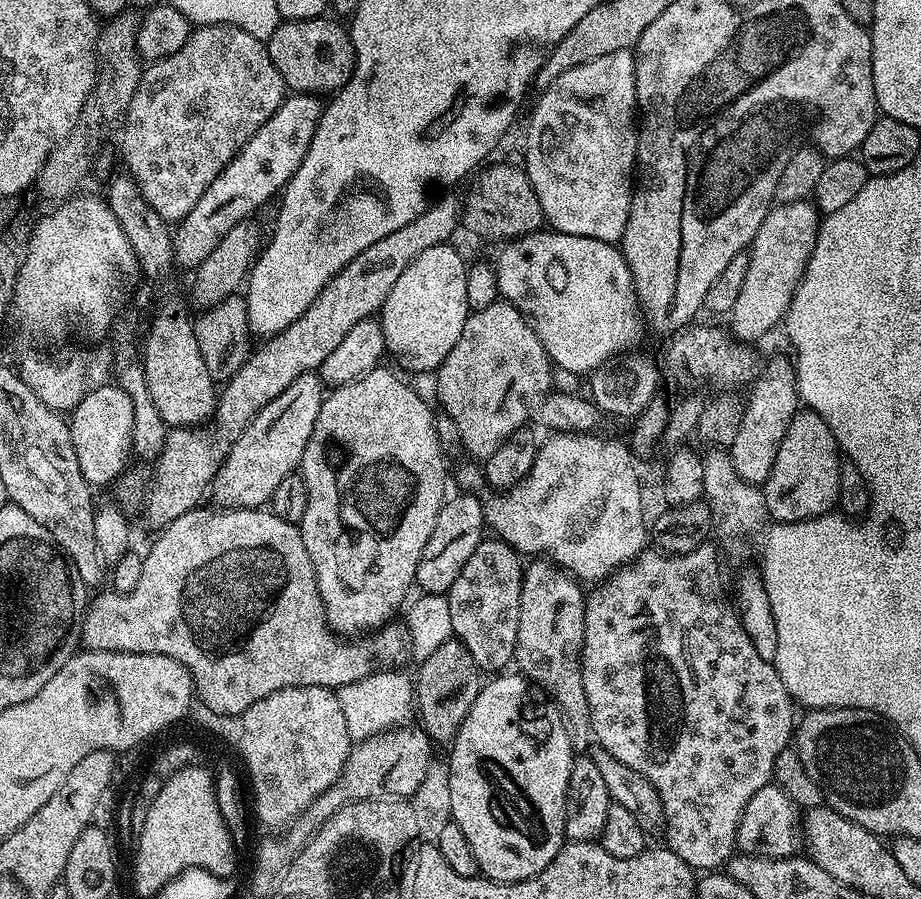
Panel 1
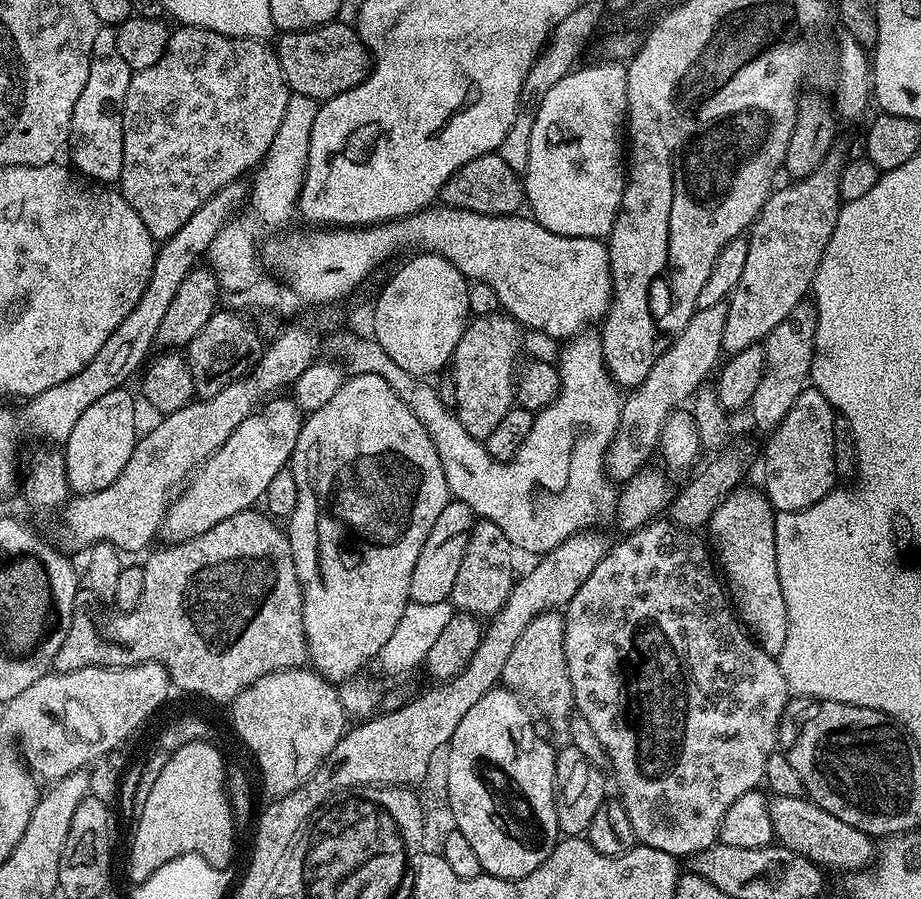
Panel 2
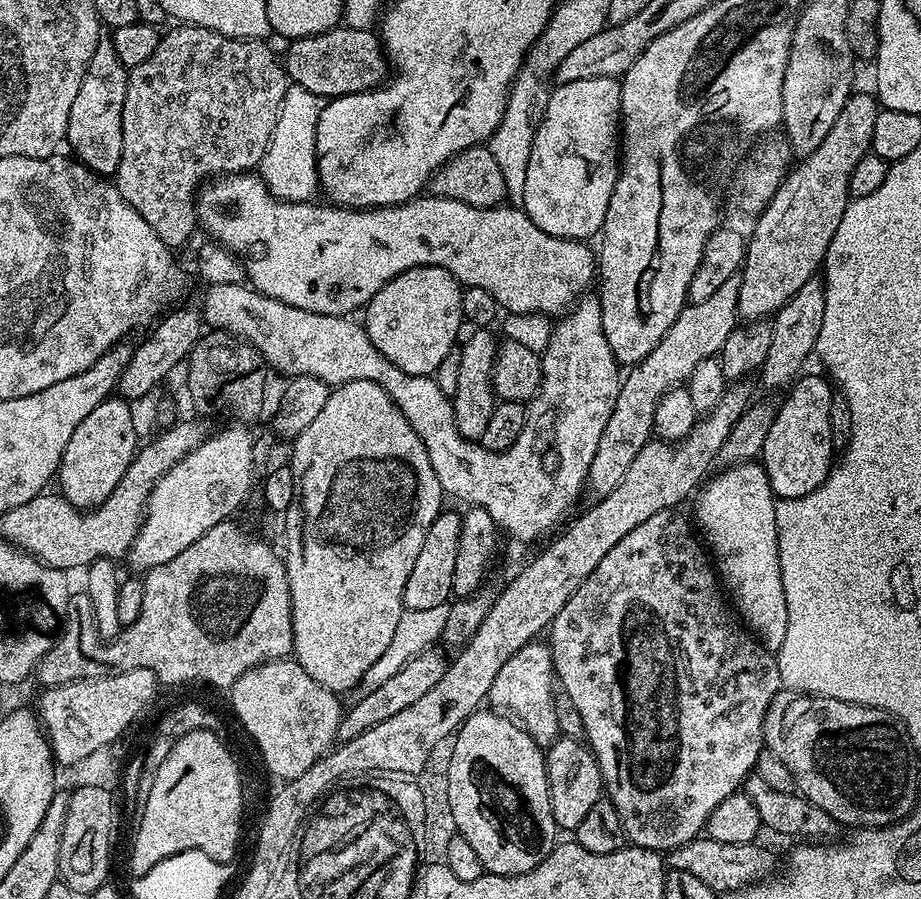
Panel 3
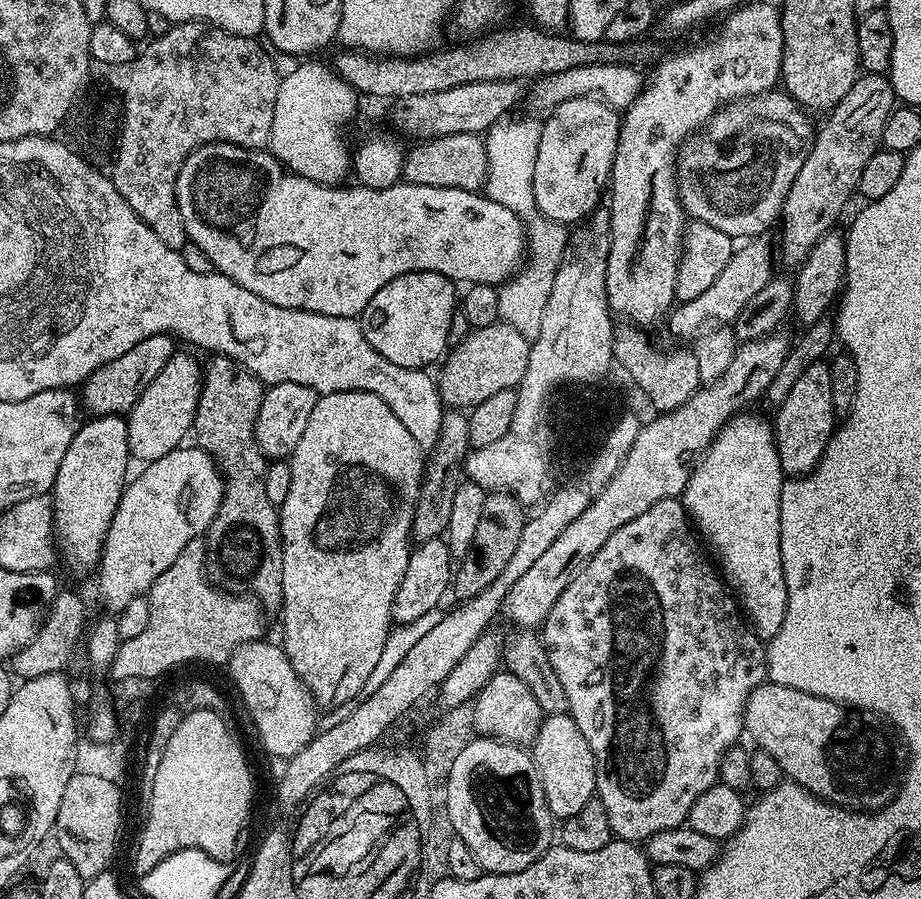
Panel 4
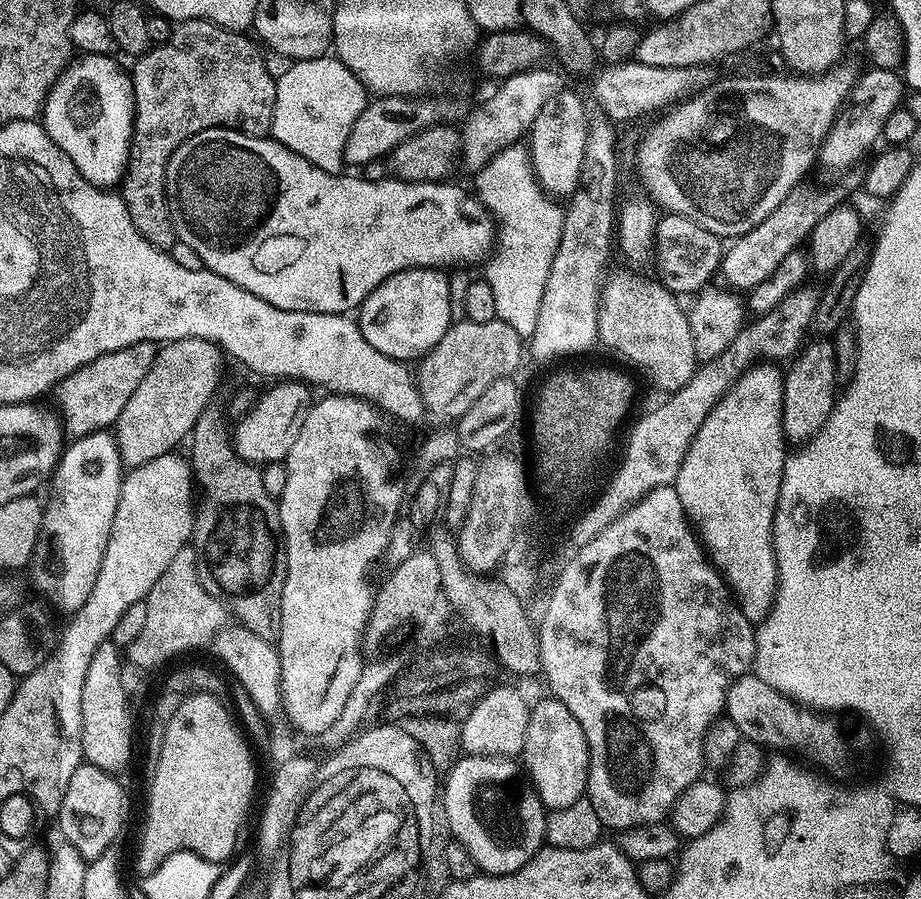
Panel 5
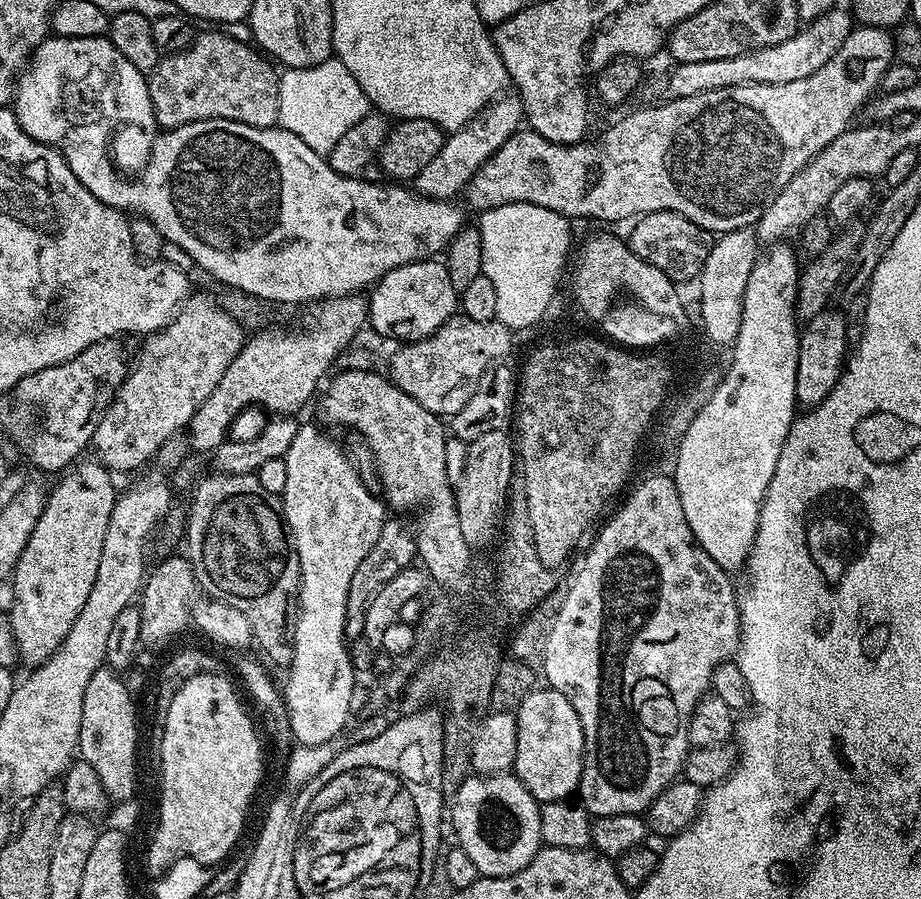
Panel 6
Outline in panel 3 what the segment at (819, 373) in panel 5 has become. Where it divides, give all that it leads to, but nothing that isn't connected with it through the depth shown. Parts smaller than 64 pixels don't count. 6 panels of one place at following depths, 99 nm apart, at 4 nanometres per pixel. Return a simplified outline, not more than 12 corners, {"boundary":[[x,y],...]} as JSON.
{"boundary":[[801,375],[779,401],[759,459],[782,500],[834,467],[834,388]]}

